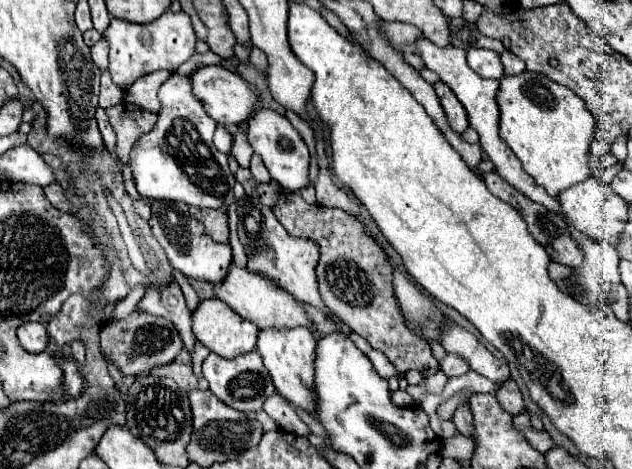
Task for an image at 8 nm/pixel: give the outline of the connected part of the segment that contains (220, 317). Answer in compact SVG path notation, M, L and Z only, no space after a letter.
M210 298L210 300L202 300L198 308L192 312L192 332L196 340L202 346L206 346L210 352L222 358L236 358L256 348L258 328L248 320L242 320L238 314L234 314L234 310L228 304L222 304L222 300Z

